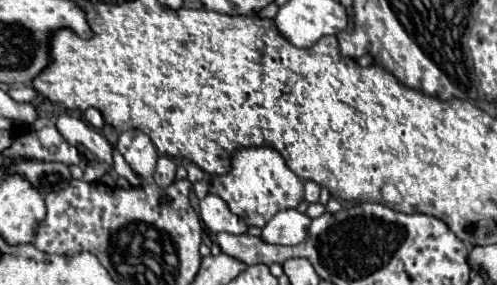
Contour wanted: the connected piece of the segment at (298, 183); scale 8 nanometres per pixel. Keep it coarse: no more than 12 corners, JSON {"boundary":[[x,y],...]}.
{"boundary":[[273,147],[233,153],[209,177],[247,225],[303,201],[303,181]]}

